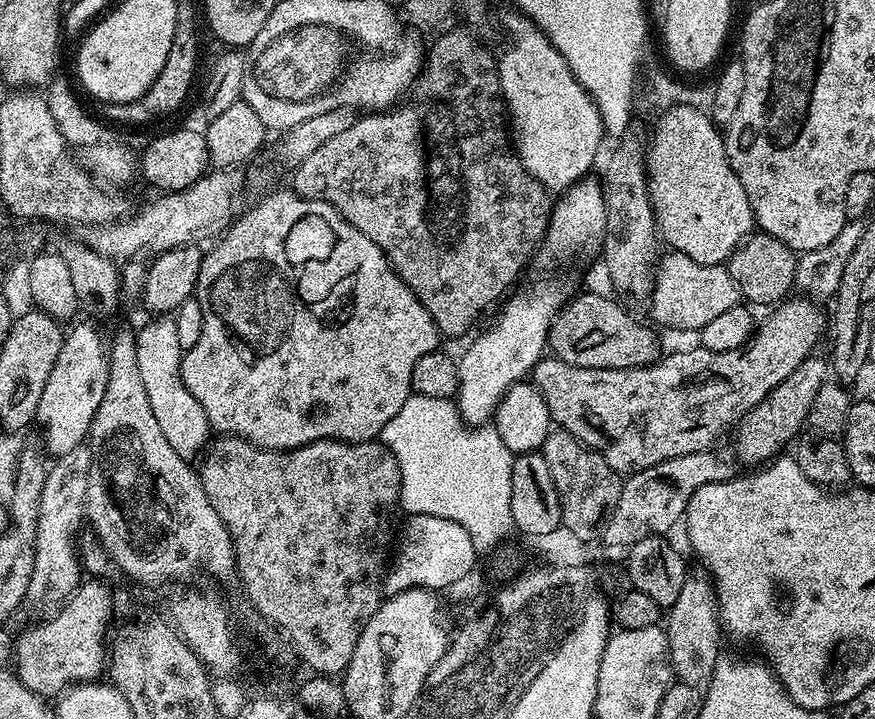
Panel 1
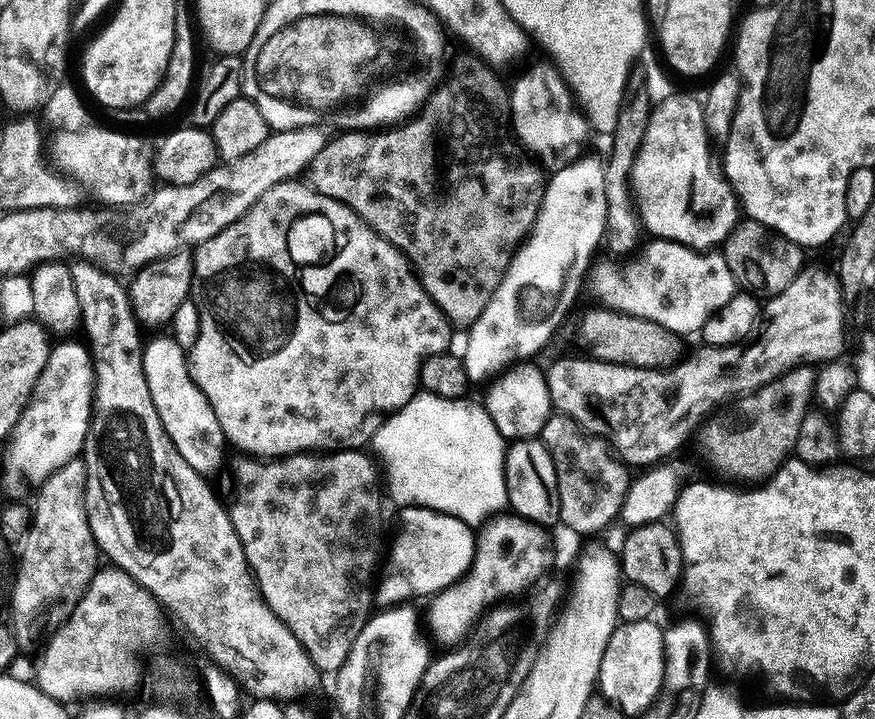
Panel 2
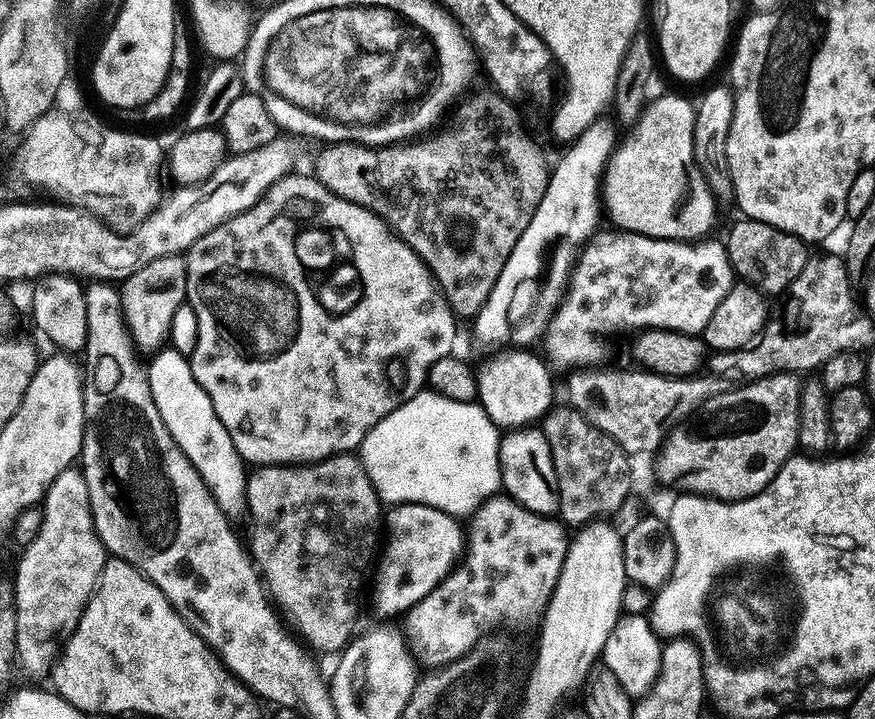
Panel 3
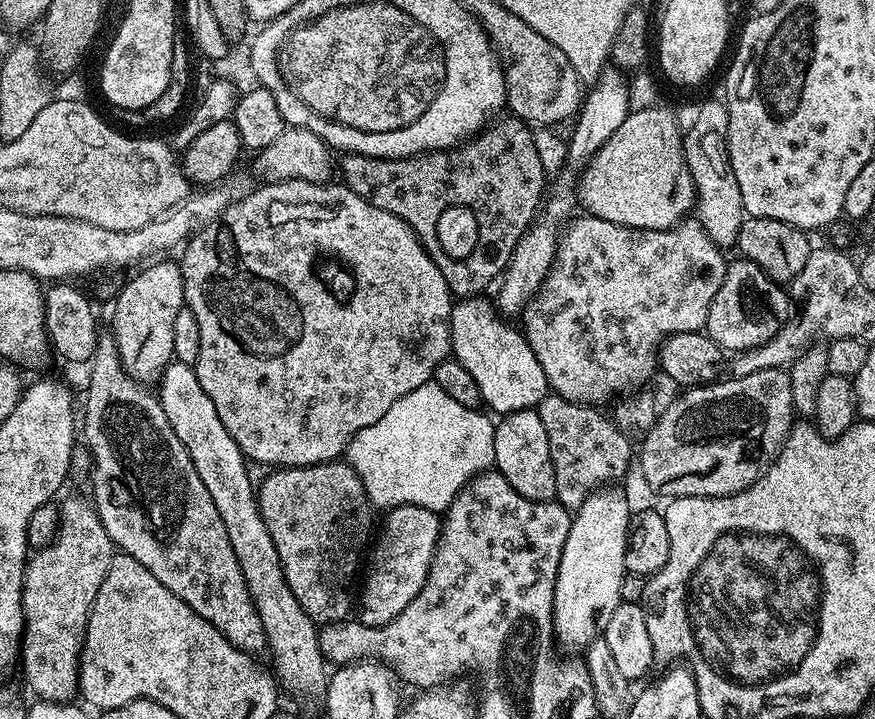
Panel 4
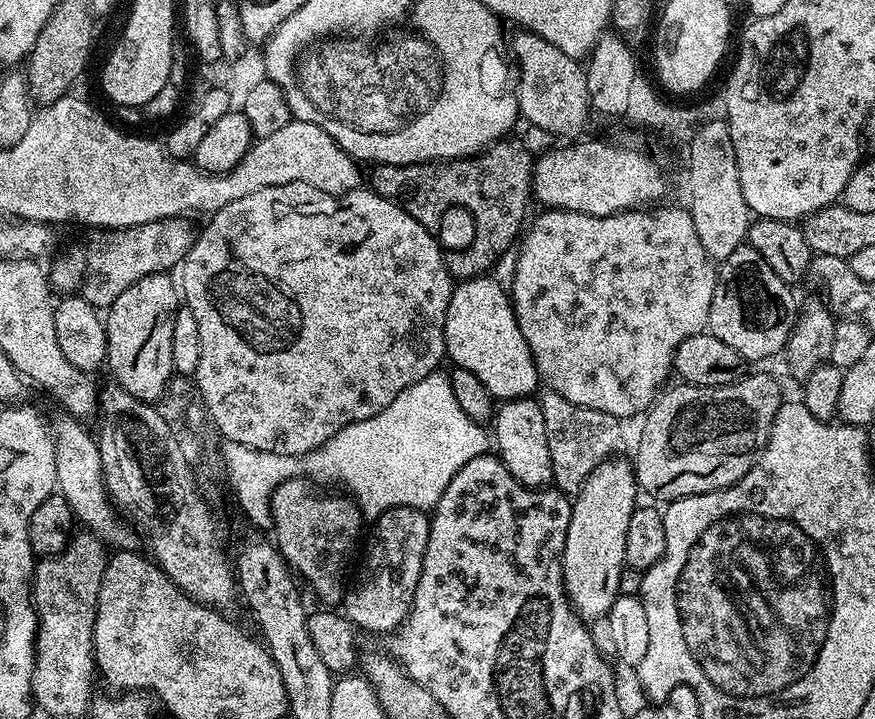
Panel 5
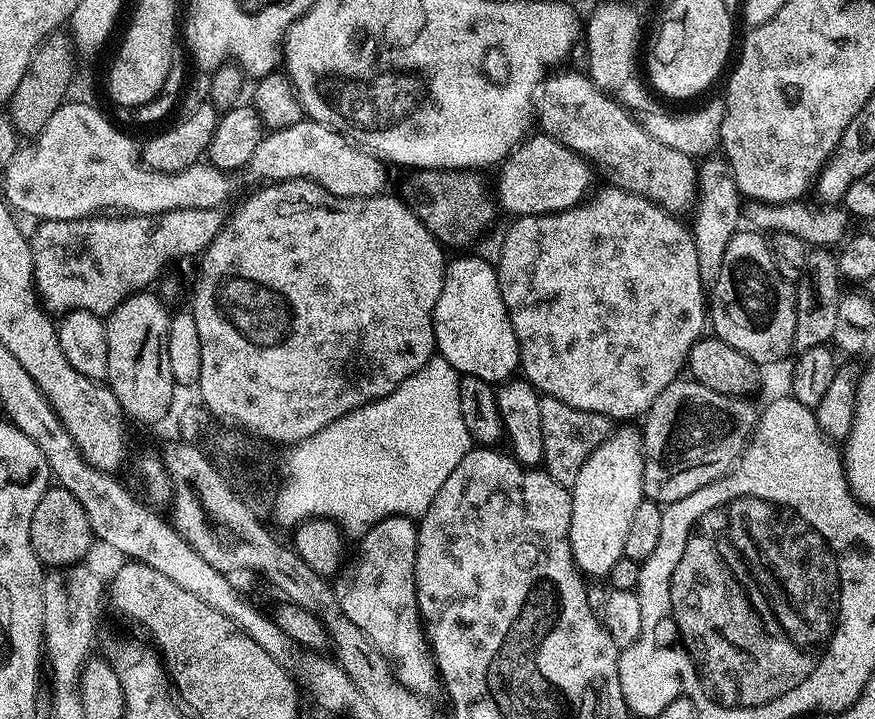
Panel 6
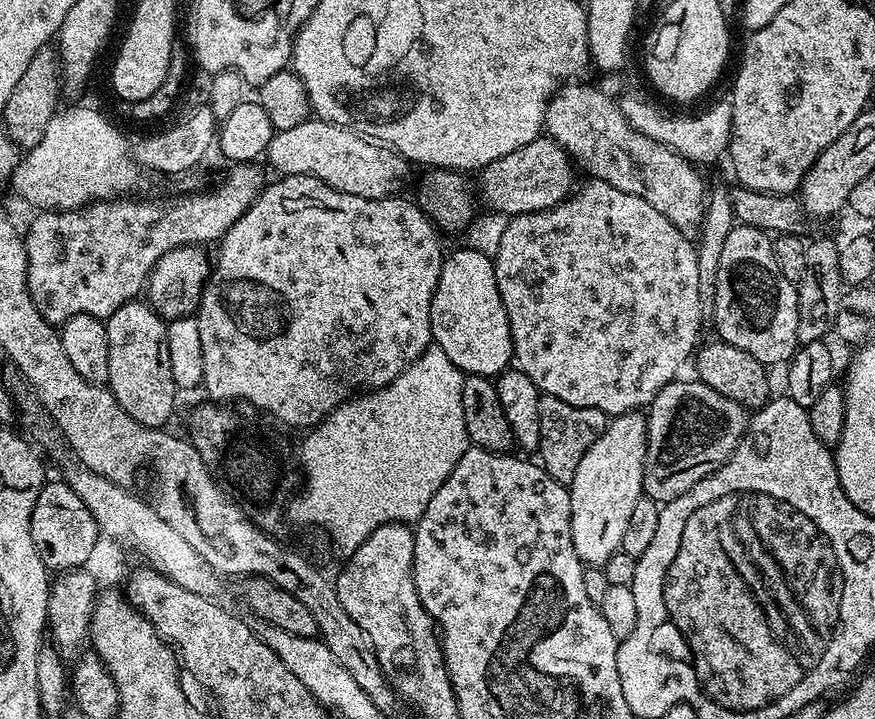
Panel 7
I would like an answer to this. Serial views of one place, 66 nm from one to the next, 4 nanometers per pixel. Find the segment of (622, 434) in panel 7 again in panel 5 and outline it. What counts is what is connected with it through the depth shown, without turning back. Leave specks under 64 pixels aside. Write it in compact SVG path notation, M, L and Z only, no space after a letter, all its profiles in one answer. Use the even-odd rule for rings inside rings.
M613 458L604 460L586 478L582 490L572 500L572 517L566 534L564 547L564 588L568 591L568 601L576 615L585 622L593 622L607 617L610 606L620 595L620 575L625 568L624 551L626 550L626 526L630 526L630 514L637 508L638 485L632 465L626 459Z

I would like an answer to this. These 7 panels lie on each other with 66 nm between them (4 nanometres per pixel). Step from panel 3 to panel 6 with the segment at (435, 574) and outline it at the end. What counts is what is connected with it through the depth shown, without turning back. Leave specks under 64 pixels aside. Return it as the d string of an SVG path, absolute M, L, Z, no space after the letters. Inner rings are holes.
M388 516L382 522L372 525L359 537L360 553L343 565L335 581L336 597L342 606L342 614L358 626L374 642L374 646L384 656L392 652L404 652L402 636L416 636L422 627L420 607L416 597L416 529L417 521L410 516Z

